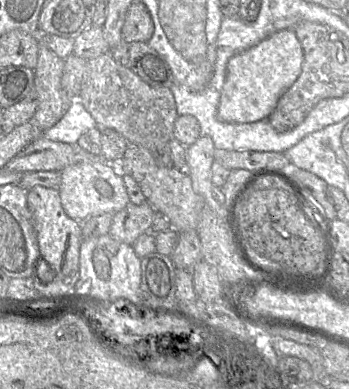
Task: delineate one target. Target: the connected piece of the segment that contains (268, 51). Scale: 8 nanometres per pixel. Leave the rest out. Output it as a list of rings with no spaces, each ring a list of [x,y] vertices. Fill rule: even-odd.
[[[292,29],[280,30],[257,45],[233,55],[226,67],[217,117],[227,123],[251,123],[268,119],[280,97],[302,72],[304,53]]]

